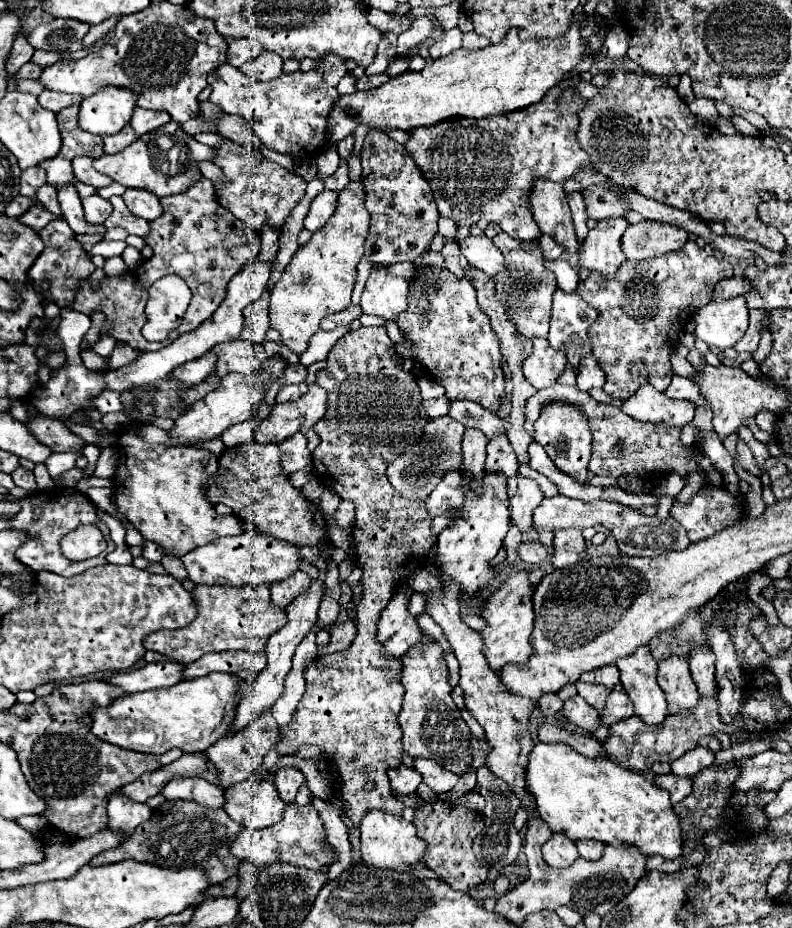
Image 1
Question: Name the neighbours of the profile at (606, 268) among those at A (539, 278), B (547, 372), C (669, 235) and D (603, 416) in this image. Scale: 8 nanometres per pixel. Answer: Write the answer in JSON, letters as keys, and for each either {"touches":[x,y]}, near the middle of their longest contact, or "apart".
{"A":"apart","B":"apart","C":{"touches":[620,243]},"D":"apart"}

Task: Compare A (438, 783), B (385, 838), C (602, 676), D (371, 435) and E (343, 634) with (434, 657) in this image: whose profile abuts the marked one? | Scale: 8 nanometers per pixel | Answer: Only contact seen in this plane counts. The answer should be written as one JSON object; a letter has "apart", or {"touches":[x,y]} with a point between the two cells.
{"A":{"touches":[440,765]},"B":"apart","C":"apart","D":{"touches":[401,703]},"E":"apart"}

